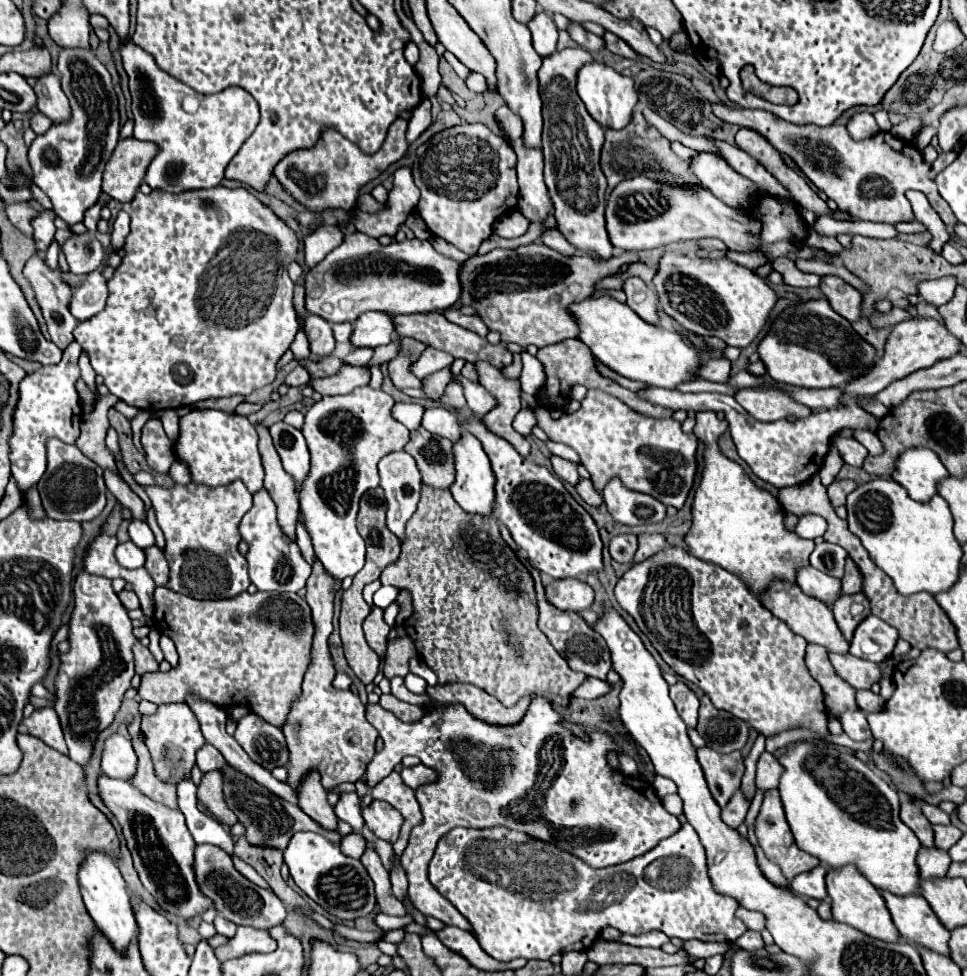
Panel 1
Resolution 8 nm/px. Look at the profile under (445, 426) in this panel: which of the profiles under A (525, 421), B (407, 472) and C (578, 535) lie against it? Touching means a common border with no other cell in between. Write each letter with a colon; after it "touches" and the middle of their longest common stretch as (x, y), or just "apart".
A: apart
B: apart
C: touches (458, 422)

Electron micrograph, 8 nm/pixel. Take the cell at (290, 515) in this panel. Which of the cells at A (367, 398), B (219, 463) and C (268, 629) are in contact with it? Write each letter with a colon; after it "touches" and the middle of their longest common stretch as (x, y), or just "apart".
A: touches (299, 505)
B: touches (260, 455)
C: apart

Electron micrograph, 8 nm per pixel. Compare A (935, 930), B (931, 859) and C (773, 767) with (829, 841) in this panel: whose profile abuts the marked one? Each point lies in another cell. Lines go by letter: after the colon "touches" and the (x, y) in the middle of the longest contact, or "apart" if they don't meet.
A: touches (899, 894)
B: touches (917, 865)
C: touches (781, 773)

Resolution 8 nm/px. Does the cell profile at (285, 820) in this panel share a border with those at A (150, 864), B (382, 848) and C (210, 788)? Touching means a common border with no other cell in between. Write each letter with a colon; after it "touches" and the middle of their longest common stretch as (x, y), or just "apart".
A: apart
B: apart
C: touches (224, 798)

